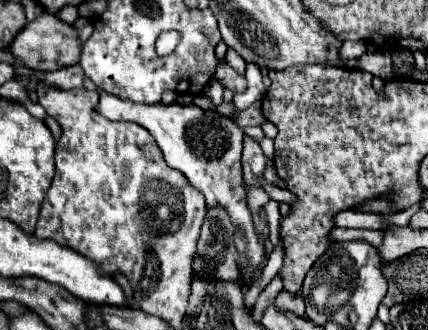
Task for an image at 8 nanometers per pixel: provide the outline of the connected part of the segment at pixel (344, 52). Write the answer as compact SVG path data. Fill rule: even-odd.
M346 40L344 44L342 44L342 48L340 48L340 60L344 62L344 60L352 60L352 58L356 58L356 56L362 56L364 52L367 51L367 44L365 41L358 40Z

